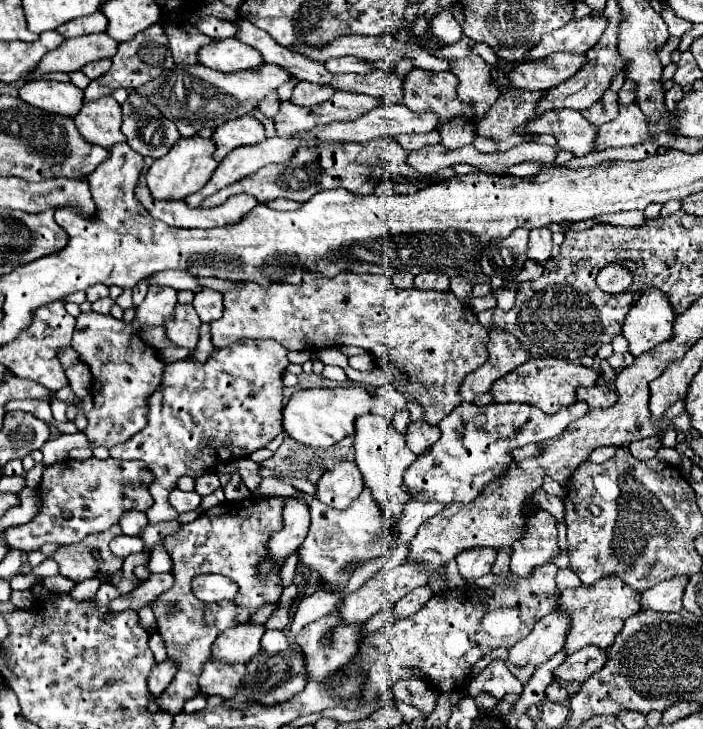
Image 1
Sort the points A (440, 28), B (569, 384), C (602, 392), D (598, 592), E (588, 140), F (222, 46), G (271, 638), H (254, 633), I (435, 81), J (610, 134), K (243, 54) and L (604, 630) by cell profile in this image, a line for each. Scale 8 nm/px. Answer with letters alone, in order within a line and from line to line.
A
B
C
D L
E
F K
G
H
I
J

